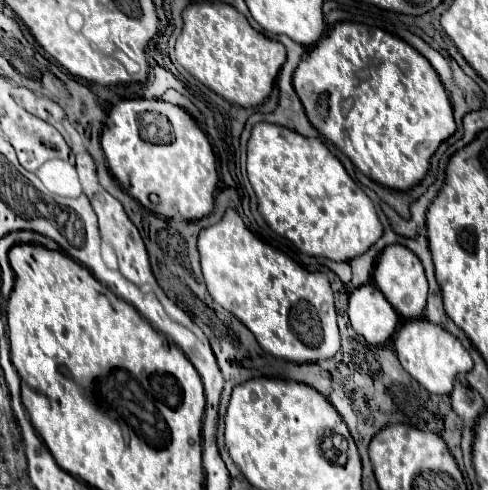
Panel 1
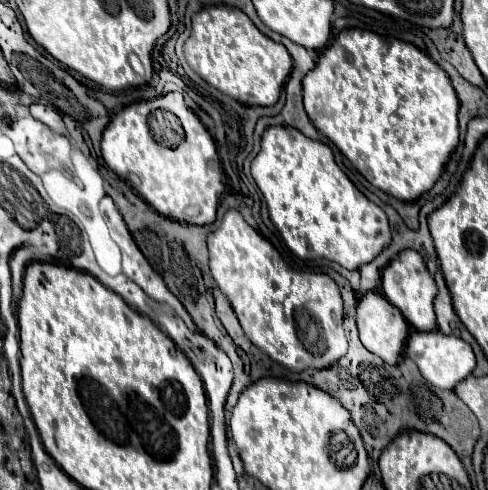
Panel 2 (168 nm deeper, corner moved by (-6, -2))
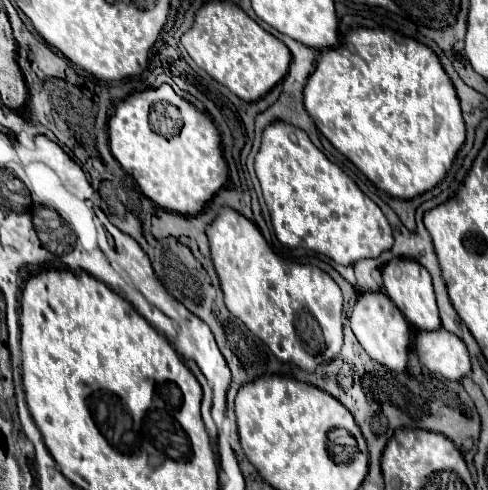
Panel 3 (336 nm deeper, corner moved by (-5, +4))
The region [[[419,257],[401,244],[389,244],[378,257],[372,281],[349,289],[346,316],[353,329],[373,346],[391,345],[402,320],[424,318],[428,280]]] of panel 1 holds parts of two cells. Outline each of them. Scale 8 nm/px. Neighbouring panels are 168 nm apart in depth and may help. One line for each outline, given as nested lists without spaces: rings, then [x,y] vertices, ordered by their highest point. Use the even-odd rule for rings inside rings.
[[[389,244],[378,257],[372,274],[373,284],[381,290],[402,320],[424,318],[428,300],[428,280],[419,257],[401,244]]]
[[[373,281],[349,289],[346,316],[357,334],[373,346],[391,345],[402,321]]]

